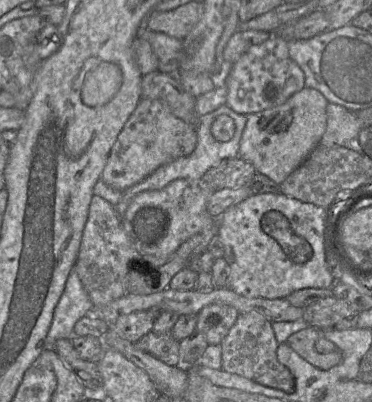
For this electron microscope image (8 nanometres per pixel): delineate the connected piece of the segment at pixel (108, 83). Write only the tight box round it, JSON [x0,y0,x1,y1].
[81,63,122,107]

